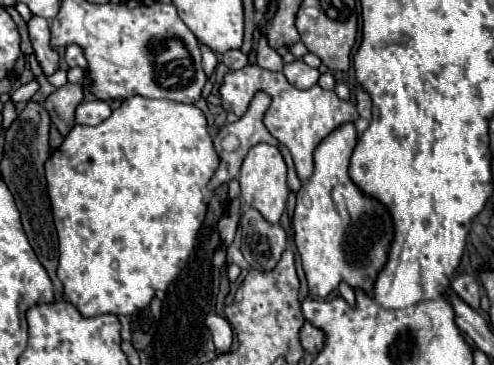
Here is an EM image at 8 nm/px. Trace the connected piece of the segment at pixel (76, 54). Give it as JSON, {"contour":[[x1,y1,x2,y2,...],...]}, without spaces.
{"contour":[[70,44,70,46,66,46,66,62,68,62,70,68,80,66,82,70,86,70,88,62,86,62,86,58,84,58,84,50,82,50,82,46,78,46,78,44]]}

